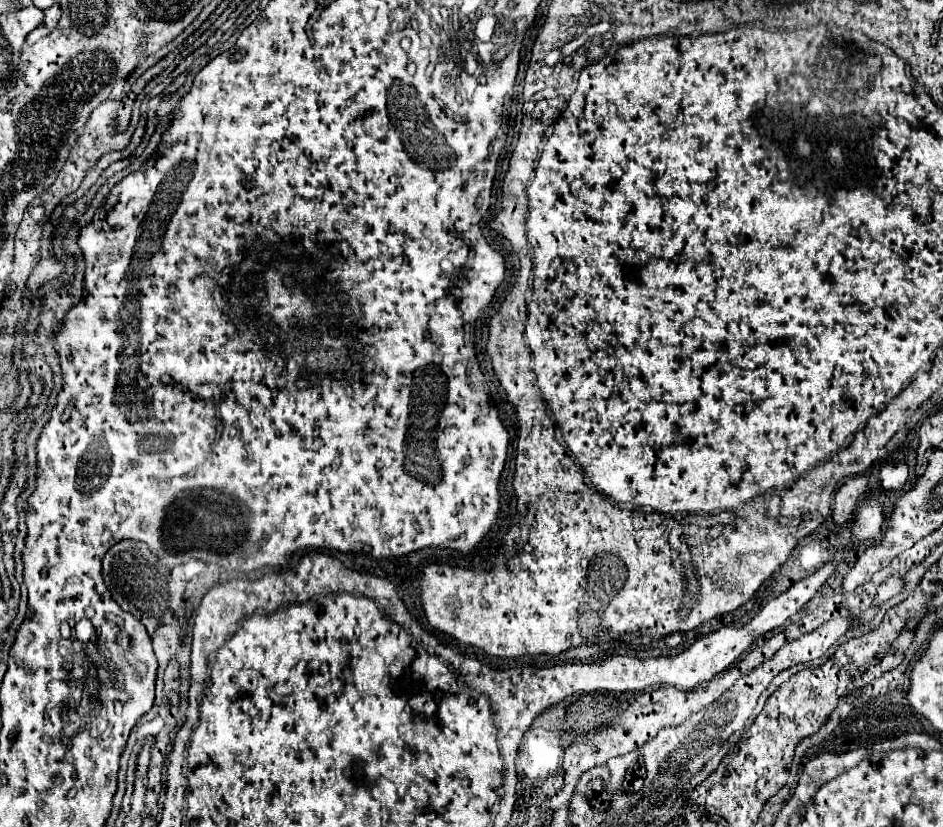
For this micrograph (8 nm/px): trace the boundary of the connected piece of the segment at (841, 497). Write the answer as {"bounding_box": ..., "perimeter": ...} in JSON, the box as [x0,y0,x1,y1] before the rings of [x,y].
{"bounding_box":[832,475,868,523],"perimeter":[[[858,475],[858,477],[852,477],[848,479],[838,491],[836,491],[836,497],[834,497],[834,509],[832,509],[832,519],[834,523],[846,523],[852,519],[854,511],[856,511],[856,505],[858,505],[858,499],[860,495],[866,491],[866,485],[868,485],[868,479]]]}

